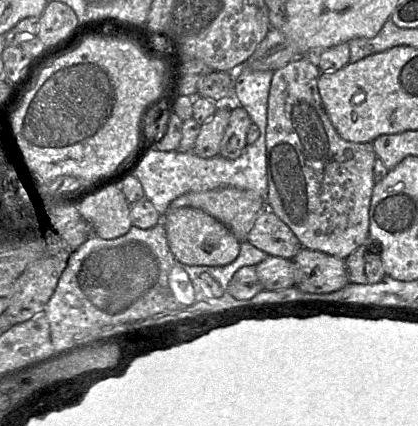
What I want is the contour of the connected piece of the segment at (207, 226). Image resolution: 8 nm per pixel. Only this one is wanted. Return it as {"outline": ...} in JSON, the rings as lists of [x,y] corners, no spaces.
{"outline":[[[195,207],[169,208],[163,215],[168,245],[175,258],[189,266],[224,266],[233,262],[240,251],[240,241],[219,220]]]}

